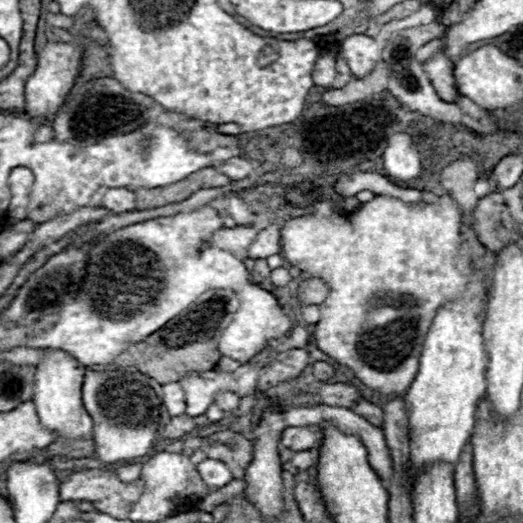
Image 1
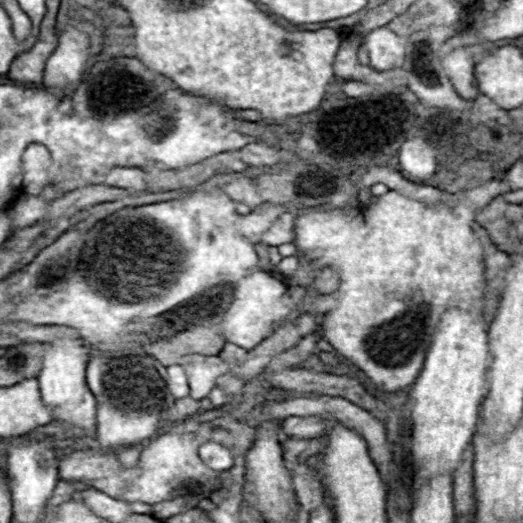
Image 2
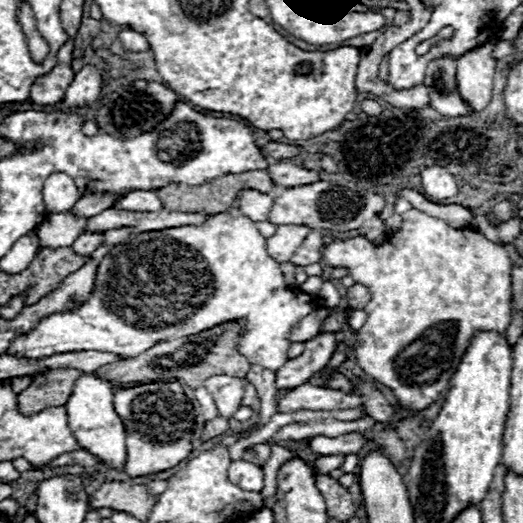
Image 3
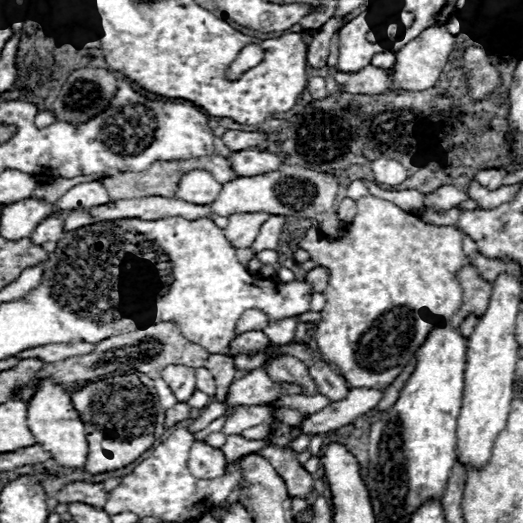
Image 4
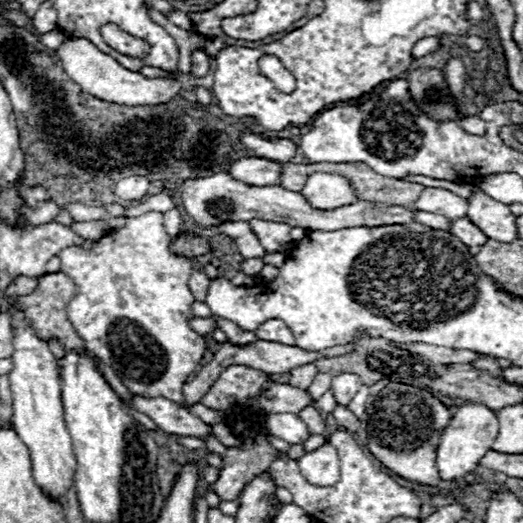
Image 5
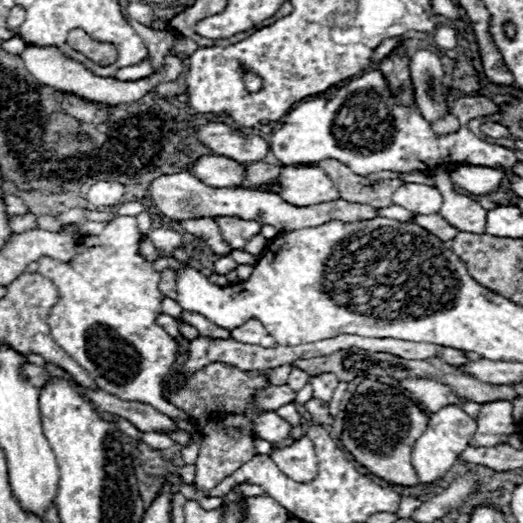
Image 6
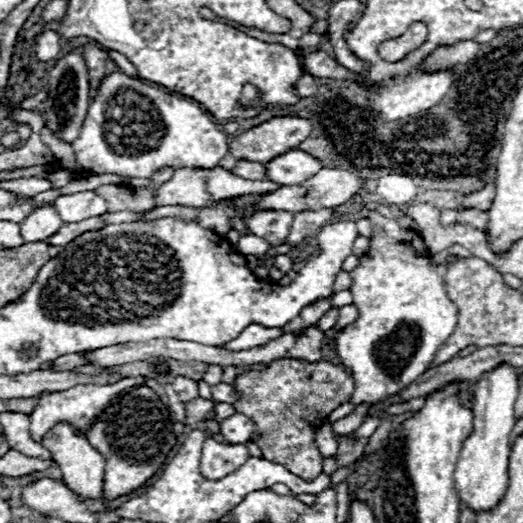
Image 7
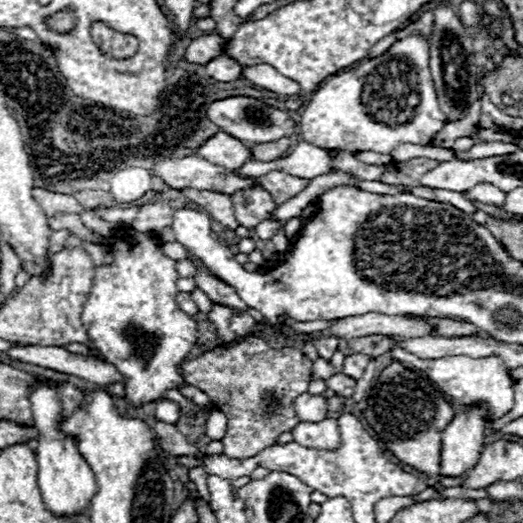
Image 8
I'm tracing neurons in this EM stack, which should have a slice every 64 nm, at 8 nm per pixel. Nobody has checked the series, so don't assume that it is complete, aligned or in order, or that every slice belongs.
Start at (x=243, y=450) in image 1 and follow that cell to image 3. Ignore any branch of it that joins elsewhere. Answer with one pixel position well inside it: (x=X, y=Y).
(x=259, y=454)

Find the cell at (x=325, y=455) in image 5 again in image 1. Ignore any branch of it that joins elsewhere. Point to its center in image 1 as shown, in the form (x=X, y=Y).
(x=214, y=474)

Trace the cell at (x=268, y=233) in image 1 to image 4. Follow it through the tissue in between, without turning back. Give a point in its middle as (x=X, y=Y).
(x=269, y=237)

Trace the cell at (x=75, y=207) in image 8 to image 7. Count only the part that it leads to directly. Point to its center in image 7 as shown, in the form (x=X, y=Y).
(x=483, y=199)

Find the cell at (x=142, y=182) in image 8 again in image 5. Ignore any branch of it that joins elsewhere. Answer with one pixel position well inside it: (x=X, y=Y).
(x=132, y=188)

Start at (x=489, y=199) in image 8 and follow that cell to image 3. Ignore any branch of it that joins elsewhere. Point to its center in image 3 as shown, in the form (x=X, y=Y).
(x=58, y=231)

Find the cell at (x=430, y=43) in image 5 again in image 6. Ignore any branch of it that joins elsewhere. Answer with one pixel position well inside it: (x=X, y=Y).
(x=386, y=47)

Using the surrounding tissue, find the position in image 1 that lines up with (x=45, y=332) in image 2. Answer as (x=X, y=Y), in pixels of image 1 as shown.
(x=39, y=356)

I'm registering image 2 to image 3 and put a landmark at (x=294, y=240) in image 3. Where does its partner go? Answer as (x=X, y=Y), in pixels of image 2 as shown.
(x=270, y=220)

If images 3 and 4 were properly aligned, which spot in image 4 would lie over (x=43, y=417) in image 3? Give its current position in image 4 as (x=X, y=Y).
(x=2, y=411)

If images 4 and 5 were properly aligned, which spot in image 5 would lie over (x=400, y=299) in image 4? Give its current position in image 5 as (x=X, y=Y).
(x=122, y=310)

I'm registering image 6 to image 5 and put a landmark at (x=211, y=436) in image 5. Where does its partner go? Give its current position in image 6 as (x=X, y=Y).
(x=188, y=436)

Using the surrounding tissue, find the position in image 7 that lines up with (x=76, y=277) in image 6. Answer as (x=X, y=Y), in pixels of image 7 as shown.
(x=429, y=267)

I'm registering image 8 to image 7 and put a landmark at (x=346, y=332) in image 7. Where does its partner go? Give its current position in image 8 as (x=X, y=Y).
(x=190, y=319)

